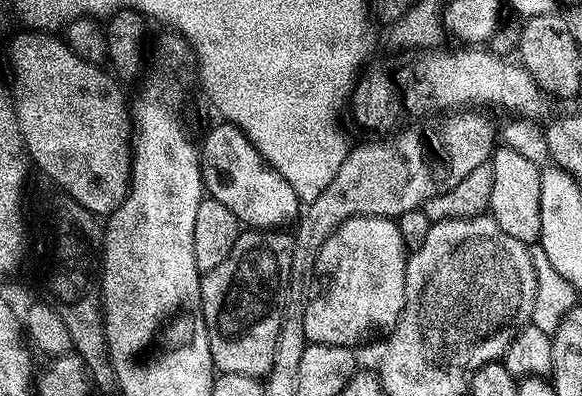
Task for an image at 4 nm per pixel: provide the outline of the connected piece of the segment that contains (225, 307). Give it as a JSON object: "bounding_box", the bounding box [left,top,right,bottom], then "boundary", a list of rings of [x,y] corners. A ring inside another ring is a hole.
{"bounding_box":[200,229,295,377],"boundary":[[[282,229],[243,230],[227,259],[201,276],[200,301],[204,325],[208,329],[208,345],[212,349],[215,368],[223,375],[240,373],[264,377],[272,369],[272,353],[276,353],[276,337],[280,337],[282,308],[286,305],[286,293],[290,289],[290,274],[294,272],[295,236],[286,233]]]}

